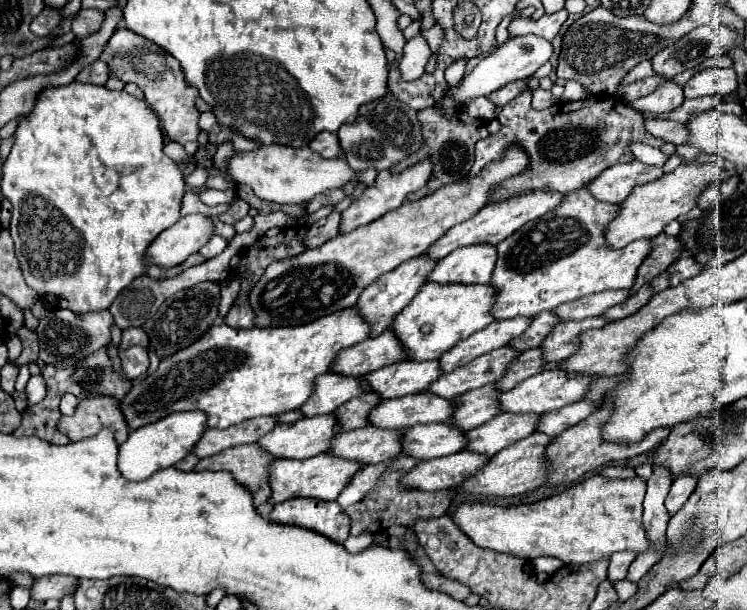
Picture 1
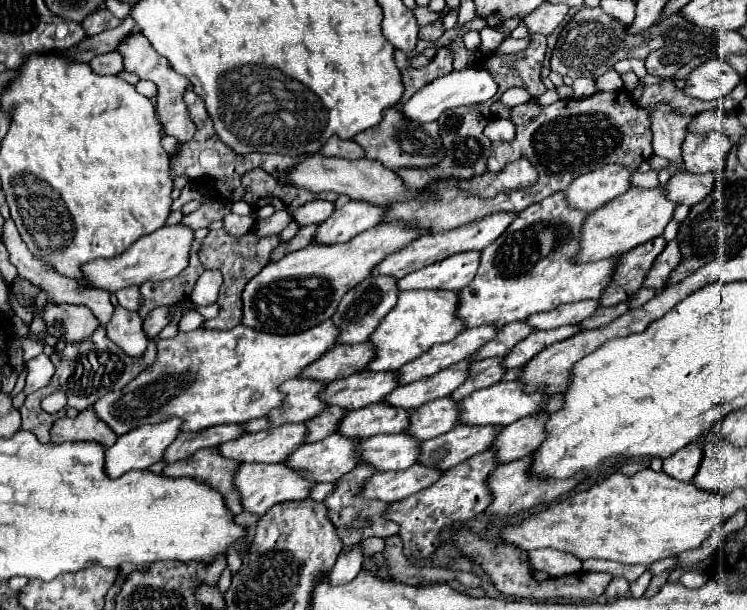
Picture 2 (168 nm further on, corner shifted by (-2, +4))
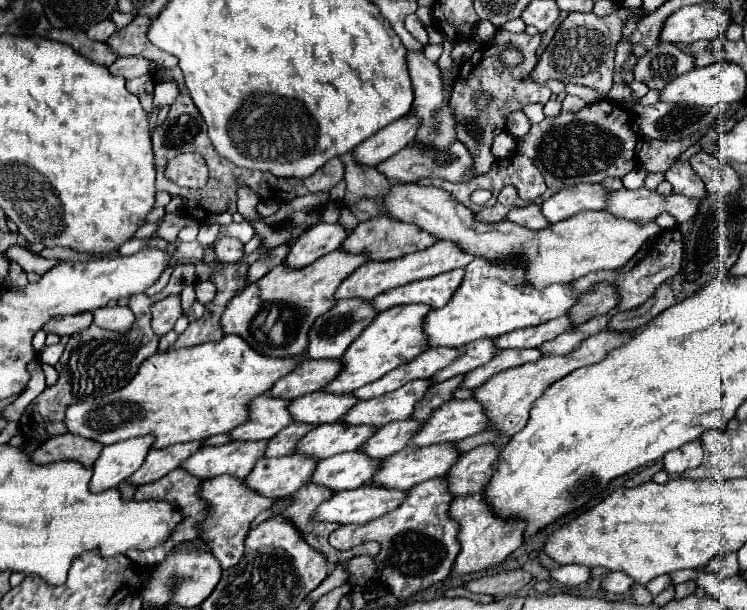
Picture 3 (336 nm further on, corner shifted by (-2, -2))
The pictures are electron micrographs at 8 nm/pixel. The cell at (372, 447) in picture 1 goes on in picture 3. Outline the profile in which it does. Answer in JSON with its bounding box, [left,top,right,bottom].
[246,454,318,500]

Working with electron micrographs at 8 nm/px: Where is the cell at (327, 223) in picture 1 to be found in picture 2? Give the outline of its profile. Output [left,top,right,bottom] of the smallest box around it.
[270,224,318,262]

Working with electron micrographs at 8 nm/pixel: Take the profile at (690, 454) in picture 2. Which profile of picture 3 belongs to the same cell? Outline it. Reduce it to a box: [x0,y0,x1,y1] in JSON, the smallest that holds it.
[664,440,702,476]

